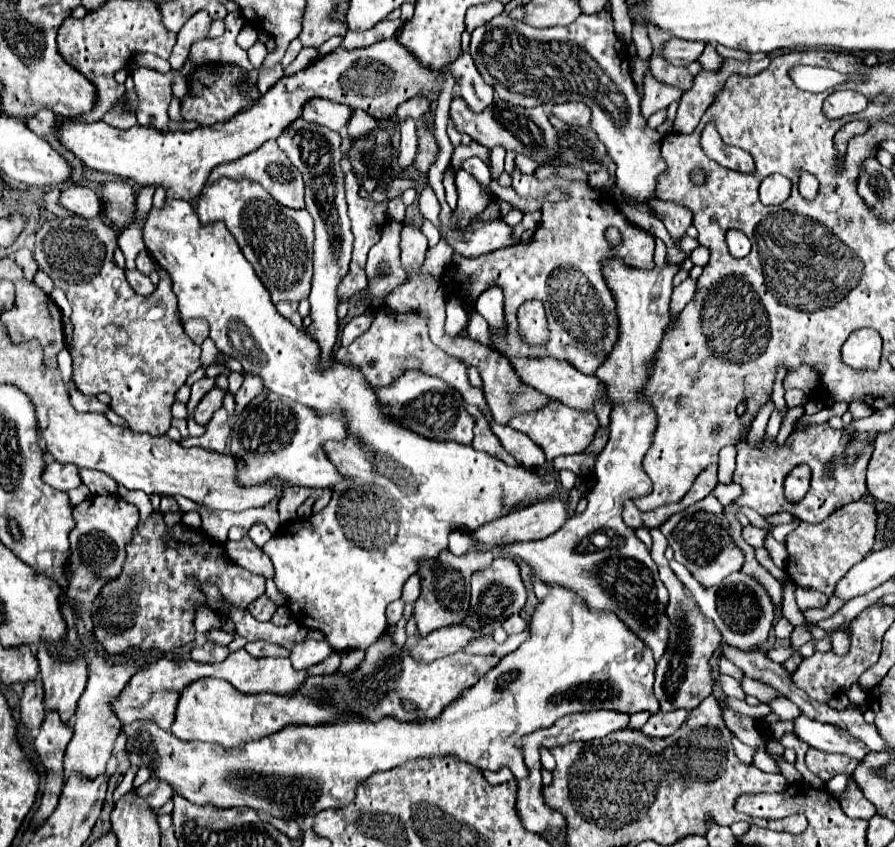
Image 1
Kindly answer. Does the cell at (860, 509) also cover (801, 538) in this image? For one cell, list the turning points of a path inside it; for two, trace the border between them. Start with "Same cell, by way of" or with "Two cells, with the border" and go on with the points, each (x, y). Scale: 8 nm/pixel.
Same cell, by way of (832, 522)

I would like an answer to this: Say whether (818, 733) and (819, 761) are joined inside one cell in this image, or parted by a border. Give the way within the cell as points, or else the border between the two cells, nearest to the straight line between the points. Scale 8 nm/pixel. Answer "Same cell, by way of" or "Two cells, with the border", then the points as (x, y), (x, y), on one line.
Two cells, with the border (810, 747), (816, 748), (817, 750), (822, 750), (823, 752), (847, 755), (850, 759), (857, 760), (857, 762), (860, 763)

